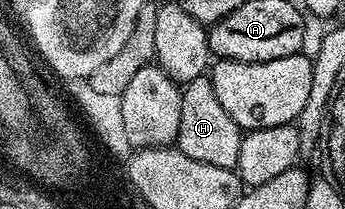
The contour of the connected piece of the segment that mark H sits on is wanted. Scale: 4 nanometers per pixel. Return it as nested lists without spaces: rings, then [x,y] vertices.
[[[199,75],[182,88],[181,97],[181,129],[177,146],[185,157],[193,157],[193,161],[201,161],[205,165],[221,165],[234,169],[237,165],[237,153],[241,153],[241,141],[244,132],[225,113],[221,101],[217,101],[217,93],[213,93],[213,85],[207,75]]]

